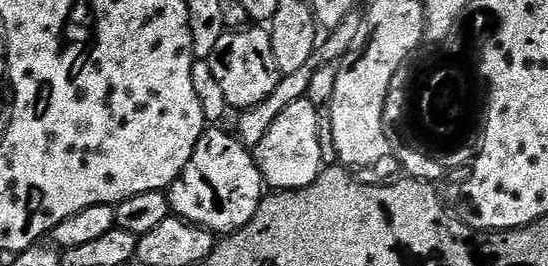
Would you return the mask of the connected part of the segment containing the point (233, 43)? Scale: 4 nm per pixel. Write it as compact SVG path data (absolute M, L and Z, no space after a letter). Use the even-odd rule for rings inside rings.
M248 26L238 30L224 31L223 37L213 46L209 61L213 75L225 93L228 109L242 110L265 102L273 90L277 90L280 78L277 58L273 58L273 42L270 31L263 26Z

